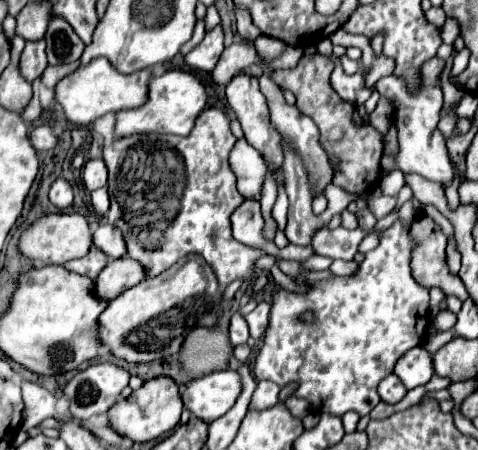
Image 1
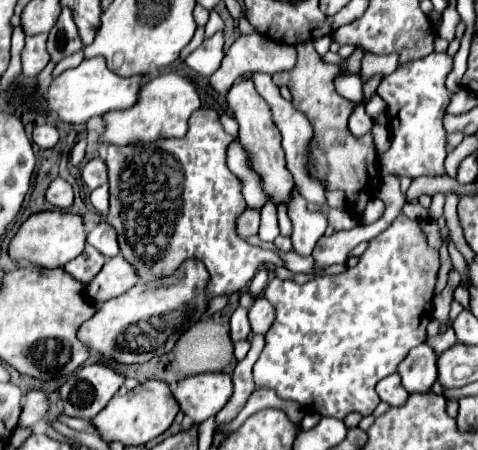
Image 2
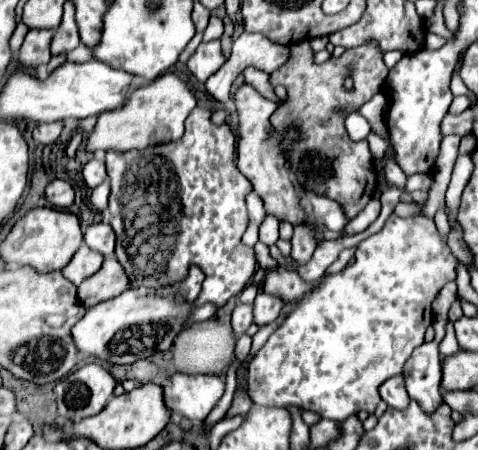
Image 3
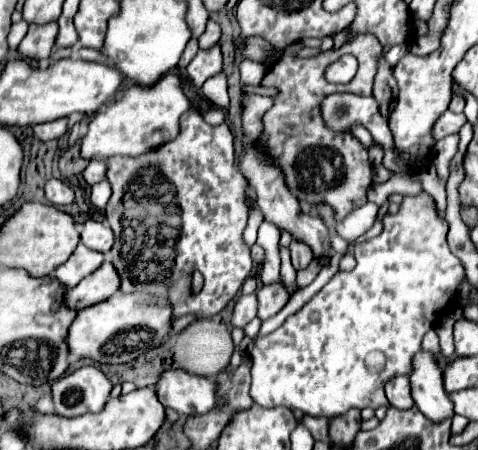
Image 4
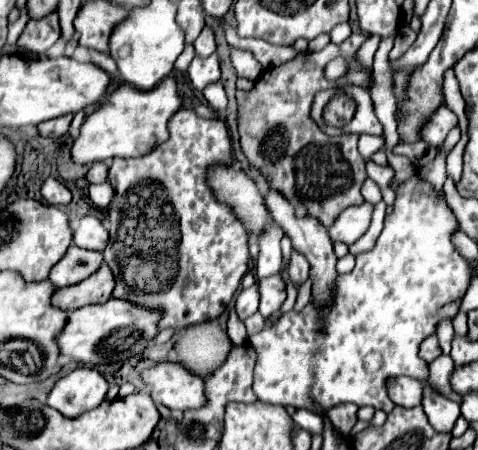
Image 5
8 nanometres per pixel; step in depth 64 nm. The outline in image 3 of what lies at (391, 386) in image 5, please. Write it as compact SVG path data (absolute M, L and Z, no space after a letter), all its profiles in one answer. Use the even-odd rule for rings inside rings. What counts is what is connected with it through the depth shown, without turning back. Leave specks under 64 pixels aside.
M402 374L388 378L384 384L380 384L380 398L392 406L392 408L406 408L408 406L408 392L404 388L404 378Z

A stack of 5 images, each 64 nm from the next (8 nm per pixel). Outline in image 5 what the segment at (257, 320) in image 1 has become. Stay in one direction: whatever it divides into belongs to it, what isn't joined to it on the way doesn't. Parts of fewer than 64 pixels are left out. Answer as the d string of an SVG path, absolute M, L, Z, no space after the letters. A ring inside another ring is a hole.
M280 274L260 280L258 292L260 292L260 314L264 318L278 312L286 300L286 286L284 286L284 280L280 278Z

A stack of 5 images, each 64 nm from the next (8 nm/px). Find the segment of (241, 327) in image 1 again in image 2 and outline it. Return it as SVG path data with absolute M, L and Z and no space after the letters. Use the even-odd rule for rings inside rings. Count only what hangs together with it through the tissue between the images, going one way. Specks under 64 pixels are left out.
M236 308L236 312L230 318L230 338L234 342L244 340L250 336L250 324L248 324L248 310L246 308Z

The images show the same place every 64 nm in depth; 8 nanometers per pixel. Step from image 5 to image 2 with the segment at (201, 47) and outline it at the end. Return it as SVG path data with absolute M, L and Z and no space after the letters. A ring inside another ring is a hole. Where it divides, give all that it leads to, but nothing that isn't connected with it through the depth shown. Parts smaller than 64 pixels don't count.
M212 10L212 12L210 12L210 20L208 20L208 24L206 24L206 36L212 36L214 32L218 32L218 30L222 30L222 28L224 28L222 18L218 16L216 10Z

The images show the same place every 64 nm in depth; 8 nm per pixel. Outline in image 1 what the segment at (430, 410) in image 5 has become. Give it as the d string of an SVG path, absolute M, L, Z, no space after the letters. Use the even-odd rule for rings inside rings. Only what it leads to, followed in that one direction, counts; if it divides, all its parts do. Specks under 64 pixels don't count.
M422 346L408 350L404 356L398 358L398 362L394 366L394 374L402 380L402 384L408 390L416 388L420 384L426 384L434 374L432 354L426 352Z

